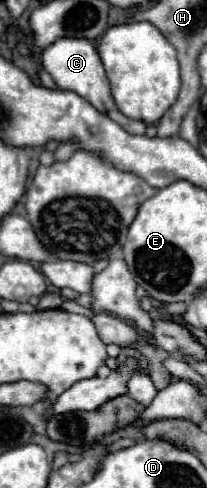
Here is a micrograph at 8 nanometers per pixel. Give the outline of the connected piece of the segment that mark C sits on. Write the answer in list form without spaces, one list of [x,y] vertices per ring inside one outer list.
[[[60,38],[58,42],[54,42],[54,46],[50,46],[50,50],[46,50],[46,54],[42,54],[42,66],[54,78],[58,88],[74,90],[76,94],[86,98],[98,112],[110,112],[116,108],[108,78],[92,42],[82,42],[82,38]]]

